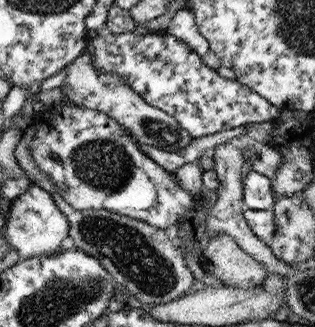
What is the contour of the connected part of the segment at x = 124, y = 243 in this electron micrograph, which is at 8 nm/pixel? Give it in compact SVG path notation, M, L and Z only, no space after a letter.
M29 125L22 140L16 146L16 160L33 184L46 189L46 192L54 197L54 204L60 208L66 219L69 219L69 243L90 254L90 257L98 259L102 267L114 276L120 289L130 291L130 295L134 295L143 304L168 303L172 299L178 299L182 293L188 293L188 289L194 283L194 277L186 266L182 249L173 243L167 231L155 228L145 221L120 215L118 212L80 211L70 206L58 195L54 182L36 167L28 149L28 144L32 142L34 136L36 136L36 128Z

